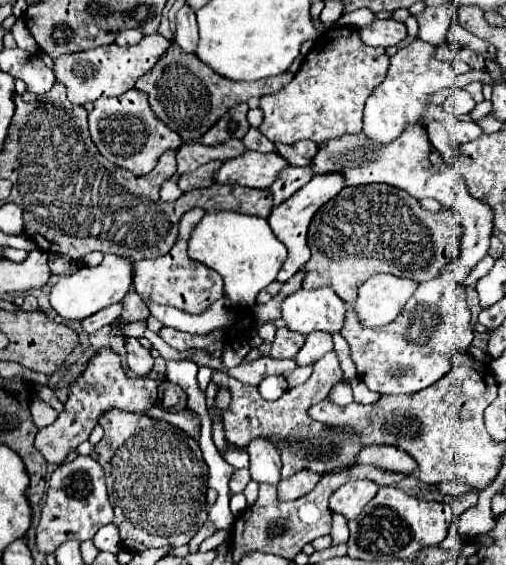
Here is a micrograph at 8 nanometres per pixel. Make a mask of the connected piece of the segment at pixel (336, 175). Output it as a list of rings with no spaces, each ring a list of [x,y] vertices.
[[[340,172],[318,174],[318,176],[314,176],[306,186],[302,186],[292,198],[288,198],[284,204],[280,204],[280,206],[276,206],[276,208],[272,210],[268,222],[270,222],[276,238],[278,238],[280,242],[284,242],[286,248],[288,248],[288,258],[286,258],[286,262],[284,262],[284,266],[282,266],[282,270],[280,270],[280,274],[278,274],[276,280],[286,282],[288,278],[292,278],[292,276],[308,262],[308,258],[310,258],[310,248],[308,248],[308,242],[306,242],[308,224],[310,224],[314,212],[316,212],[322,204],[326,204],[328,200],[332,200],[332,198],[346,186],[344,182],[346,182],[346,178],[344,178]]]

